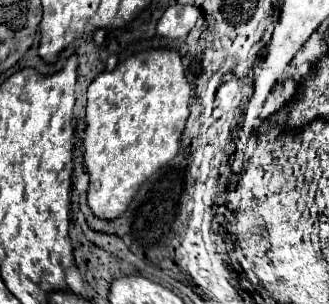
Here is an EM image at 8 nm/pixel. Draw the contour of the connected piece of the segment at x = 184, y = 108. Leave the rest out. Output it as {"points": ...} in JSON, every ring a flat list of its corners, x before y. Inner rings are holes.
{"points":[[148,49,140,51,122,63,114,71,102,71,88,85,86,105,86,135,84,135,84,161,90,175,88,205,94,215,102,219,114,219,122,215,136,195,138,187,156,173,162,165,174,159,180,147,180,135,188,119,188,103,192,89,184,75,184,65,178,49]]}

